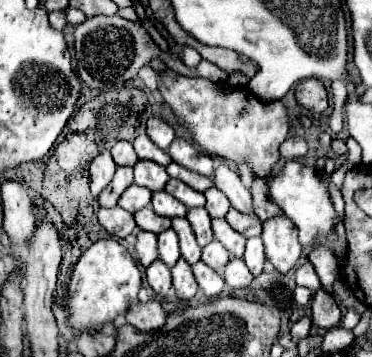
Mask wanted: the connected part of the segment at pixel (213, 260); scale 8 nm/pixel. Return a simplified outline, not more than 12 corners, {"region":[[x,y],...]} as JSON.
{"region":[[210,241],[202,249],[202,261],[222,271],[230,261],[230,253]]}

